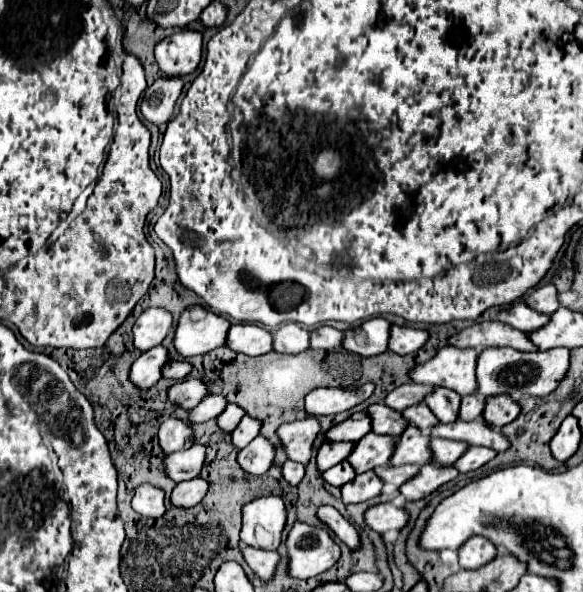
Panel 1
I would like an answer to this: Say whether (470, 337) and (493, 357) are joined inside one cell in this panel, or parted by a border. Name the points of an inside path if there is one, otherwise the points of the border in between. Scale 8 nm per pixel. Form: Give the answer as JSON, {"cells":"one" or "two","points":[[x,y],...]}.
{"cells":"two","points":[[478,352],[482,352],[487,348],[494,347],[509,347],[520,351],[536,350]]}

